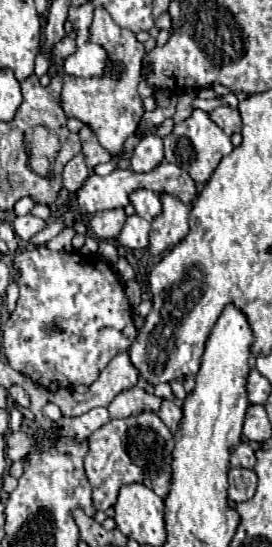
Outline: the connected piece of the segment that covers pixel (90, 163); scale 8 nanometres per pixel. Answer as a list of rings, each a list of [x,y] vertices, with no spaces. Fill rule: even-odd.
[[[83,126],[79,132],[81,144],[83,144],[83,156],[85,156],[85,164],[89,170],[93,170],[93,166],[101,164],[101,162],[109,162],[111,156],[107,150],[103,150],[103,146],[99,146],[99,140],[95,138],[95,134],[91,132],[89,126]]]

